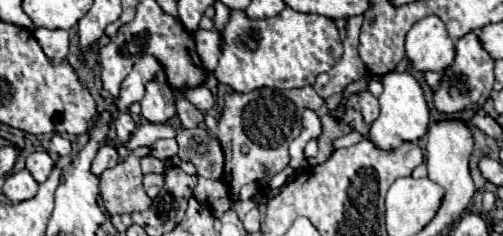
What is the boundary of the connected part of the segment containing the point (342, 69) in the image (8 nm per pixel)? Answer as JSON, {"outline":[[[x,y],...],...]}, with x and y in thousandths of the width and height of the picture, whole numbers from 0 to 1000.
{"outline":[[[696,68],[688,76],[688,169],[684,169],[684,229],[672,254],[672,271],[664,271],[664,288],[656,305],[644,305],[628,331],[624,347],[624,381],[640,407],[652,415],[660,398],[676,398],[684,390],[684,373],[708,339],[716,339],[732,297],[720,271],[716,237],[712,237],[712,144],[716,144],[716,110],[720,110],[724,68]]]}

